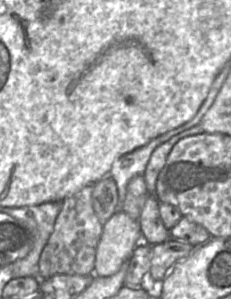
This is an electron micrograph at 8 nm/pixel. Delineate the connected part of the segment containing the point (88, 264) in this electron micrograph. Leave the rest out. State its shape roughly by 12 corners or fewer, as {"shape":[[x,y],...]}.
{"shape":[[93,185],[64,199],[39,259],[42,280],[94,274],[103,224]]}

